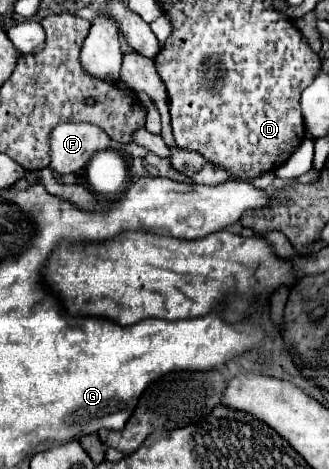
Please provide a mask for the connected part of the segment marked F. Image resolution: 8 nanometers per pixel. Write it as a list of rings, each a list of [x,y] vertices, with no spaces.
[[[62,123],[50,137],[50,169],[78,173],[96,151],[108,149],[110,137],[90,123]]]

